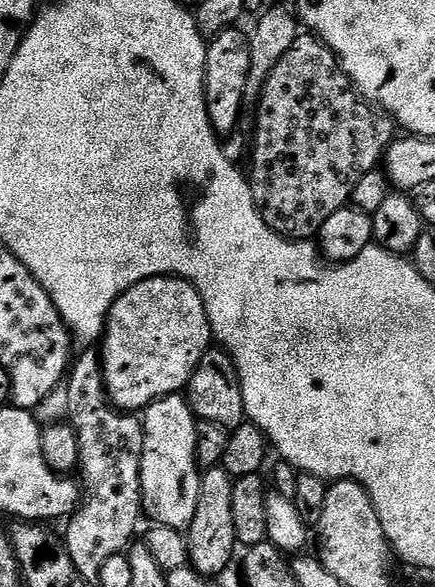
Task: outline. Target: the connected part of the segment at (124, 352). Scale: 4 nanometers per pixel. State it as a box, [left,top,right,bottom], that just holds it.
[102,277,213,411]

